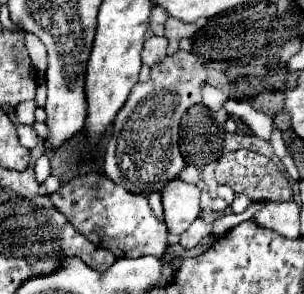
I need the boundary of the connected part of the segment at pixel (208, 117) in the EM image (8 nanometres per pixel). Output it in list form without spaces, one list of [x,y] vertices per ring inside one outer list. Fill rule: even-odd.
[[[203,103],[187,109],[187,113],[181,119],[181,139],[179,139],[179,149],[181,149],[181,155],[187,165],[197,165],[201,169],[207,163],[213,163],[219,159],[219,155],[223,153],[221,145],[225,139],[225,121],[227,119],[229,119],[229,115],[225,109],[209,111]]]

